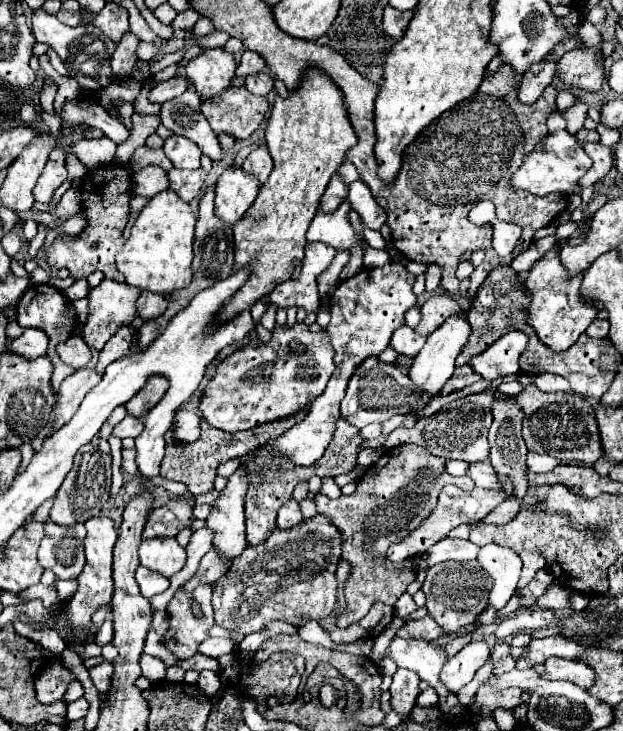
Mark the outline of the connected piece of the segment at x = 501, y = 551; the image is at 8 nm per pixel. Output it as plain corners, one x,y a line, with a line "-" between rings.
502,545
482,547
478,553
478,561
494,579
494,585
489,593
489,604
494,605
494,609
502,609
516,593
522,561
518,553

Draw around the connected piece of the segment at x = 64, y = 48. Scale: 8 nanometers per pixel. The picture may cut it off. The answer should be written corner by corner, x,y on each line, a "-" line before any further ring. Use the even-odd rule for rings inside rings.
36,9
32,15
32,33
34,33
36,41
48,43
60,55
60,59
68,65
70,75
80,83
84,95
94,93
96,89
100,89
112,81
110,57
112,57
116,45
110,43
110,39
104,37
104,33
98,33
98,29
94,29
94,25
68,27
68,25
60,23
54,15
46,13
44,9

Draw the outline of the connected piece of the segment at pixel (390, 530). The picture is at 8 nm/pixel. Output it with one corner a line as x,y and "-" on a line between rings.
398,445
384,451
384,455
362,473
352,495
342,495
338,499
328,499
326,495
314,497
316,509
340,529
342,559
350,563
350,575
344,585
346,611
336,617
338,627
350,627
352,623
360,621
376,601
394,605
396,599
414,581
416,575
412,571
384,571
380,561
374,557
386,555
394,541
400,541
410,531
414,531
434,511
440,489
448,483
460,485
464,491
474,489
474,483
468,481
468,477
448,475
444,469
444,459
430,455
418,445

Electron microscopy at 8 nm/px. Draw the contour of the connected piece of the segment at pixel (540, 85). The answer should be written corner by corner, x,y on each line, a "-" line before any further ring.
540,61
532,65
528,71
522,73
522,81
518,85
518,99
524,101
524,105
538,101
538,97
550,85
554,75
556,75
556,63

